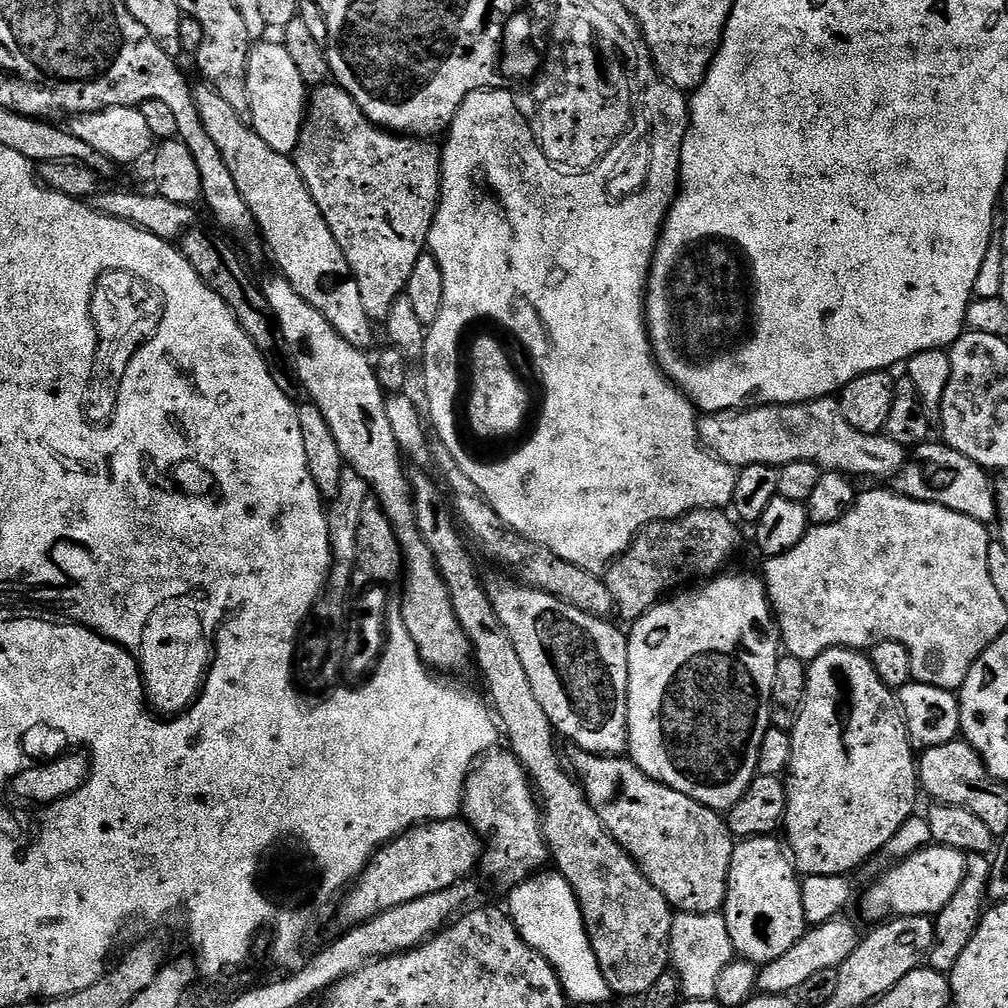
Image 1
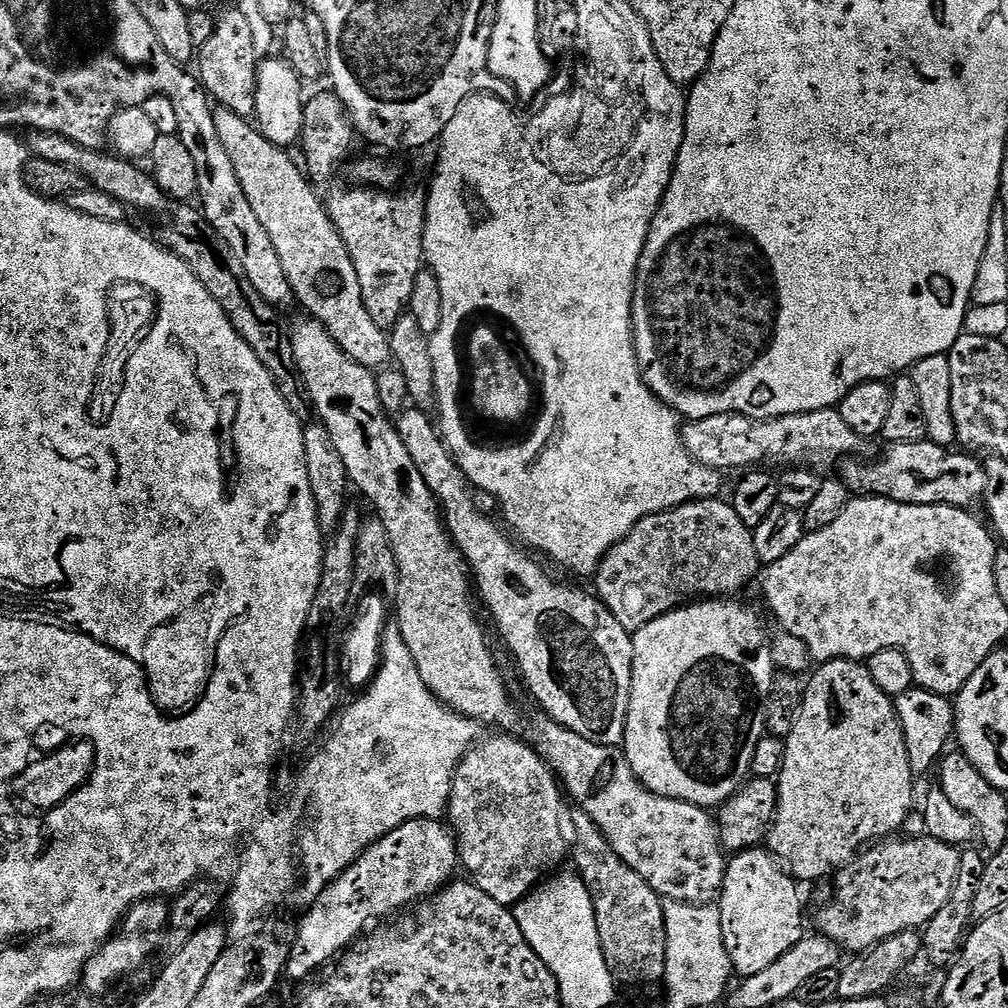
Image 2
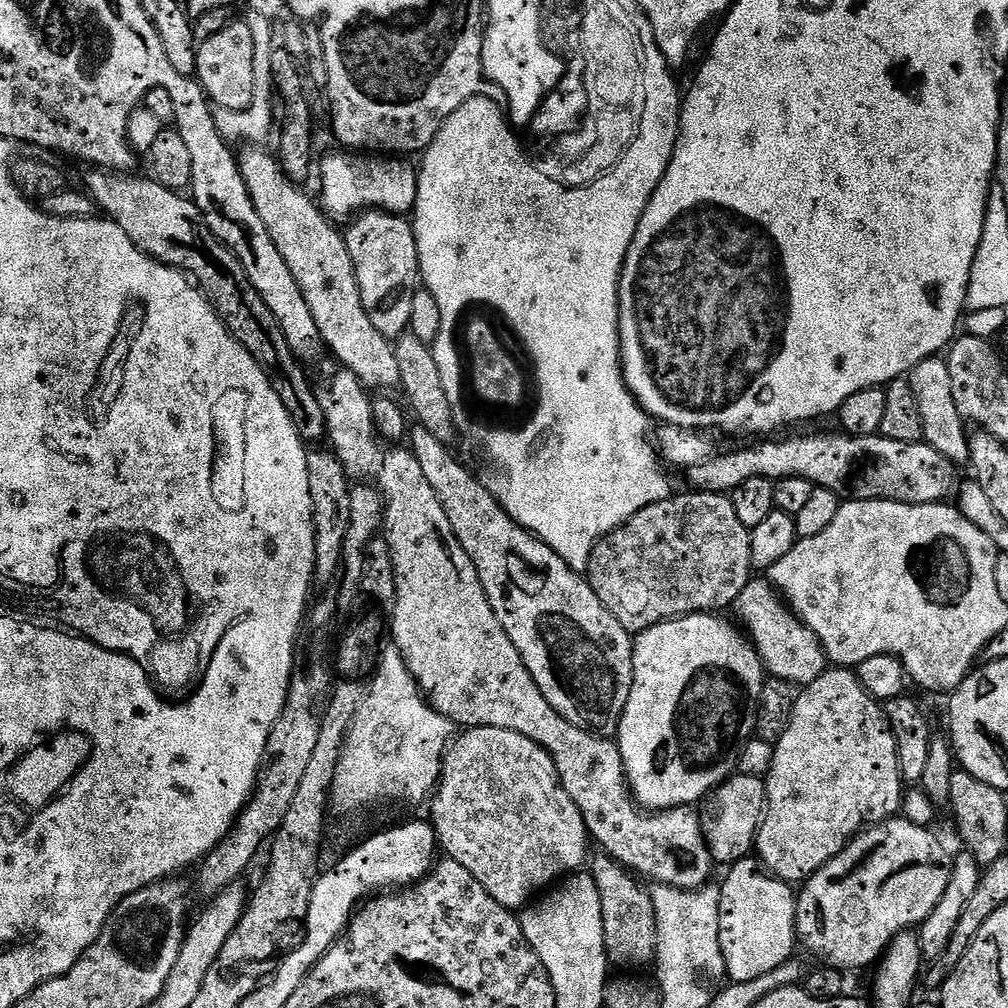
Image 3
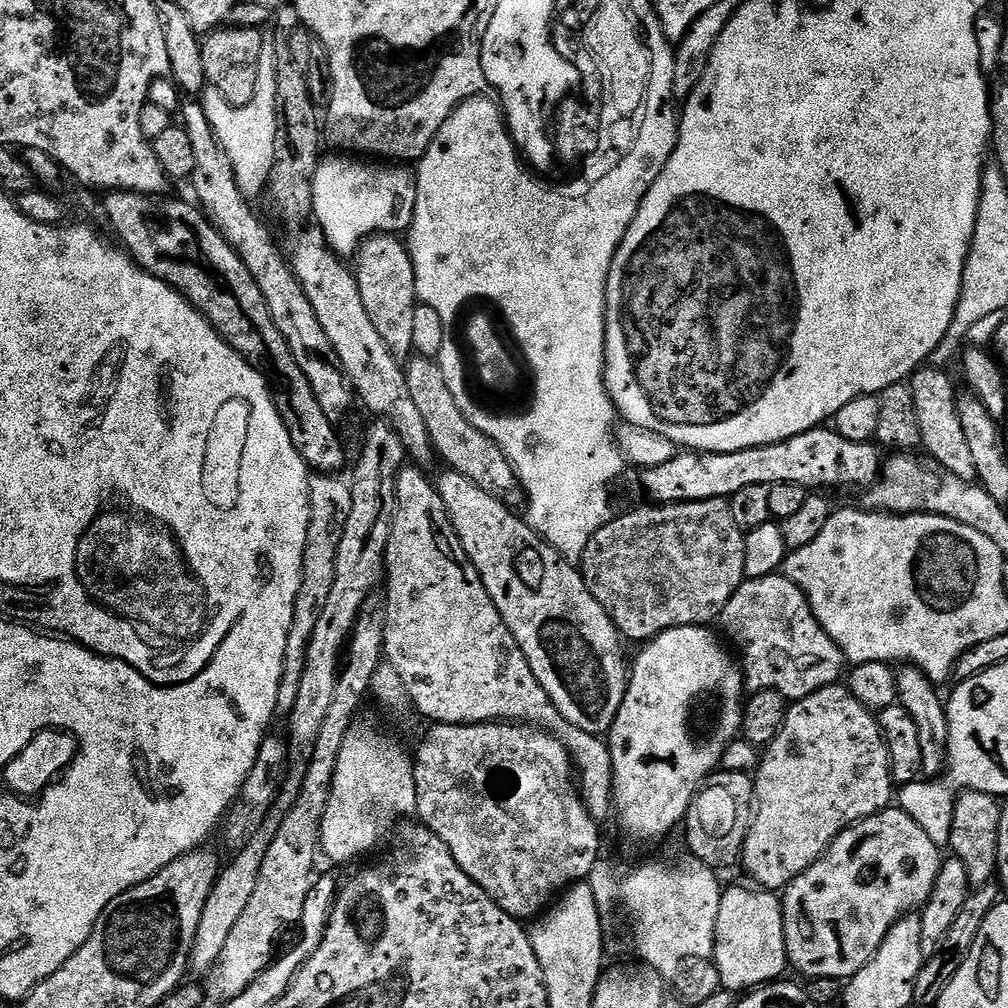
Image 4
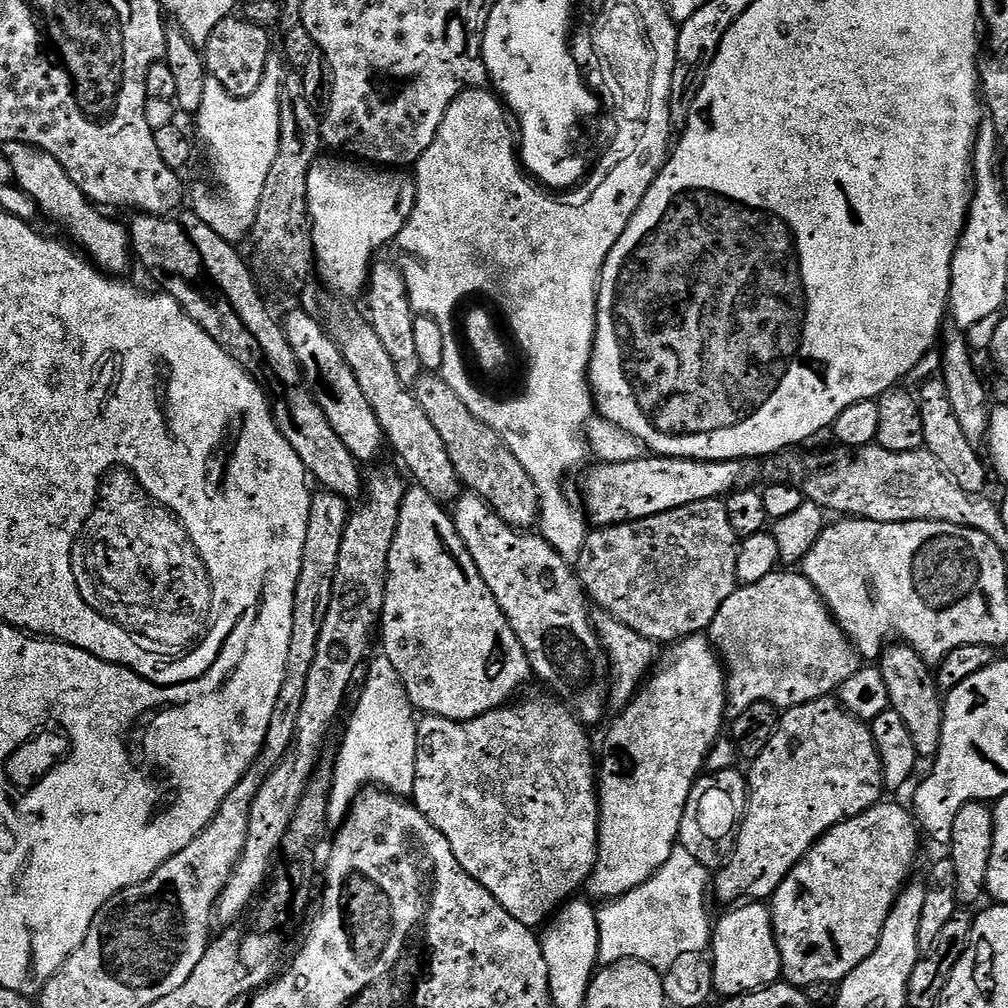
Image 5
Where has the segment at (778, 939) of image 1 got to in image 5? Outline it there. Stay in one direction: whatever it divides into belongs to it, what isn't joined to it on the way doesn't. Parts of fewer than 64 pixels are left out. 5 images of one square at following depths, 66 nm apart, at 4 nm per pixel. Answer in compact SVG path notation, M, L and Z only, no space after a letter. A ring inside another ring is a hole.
M744 902L725 912L728 913L720 921L717 919L711 929L710 961L715 995L720 995L720 998L741 996L777 983L782 973L769 905L764 902Z

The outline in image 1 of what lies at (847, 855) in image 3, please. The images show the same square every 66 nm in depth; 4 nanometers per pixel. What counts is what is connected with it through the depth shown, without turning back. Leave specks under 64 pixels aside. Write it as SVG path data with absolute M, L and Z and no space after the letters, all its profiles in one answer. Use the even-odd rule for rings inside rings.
M941 844L918 849L904 860L893 863L892 869L864 896L864 916L872 922L884 922L898 916L931 916L954 898L962 878L966 878L967 855Z

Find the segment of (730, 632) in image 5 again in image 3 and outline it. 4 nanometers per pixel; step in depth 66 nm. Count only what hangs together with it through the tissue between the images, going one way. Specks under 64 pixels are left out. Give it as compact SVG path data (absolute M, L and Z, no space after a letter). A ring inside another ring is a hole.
M764 578L749 580L746 590L738 594L734 605L735 619L750 637L752 645L764 664L765 673L777 680L785 680L793 686L803 686L814 682L829 667L830 661L824 655L824 647L791 608L779 592Z

